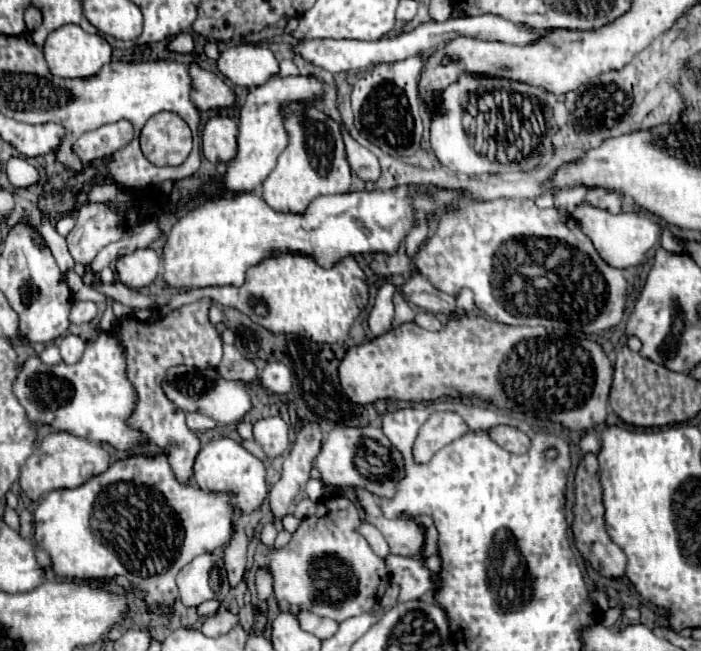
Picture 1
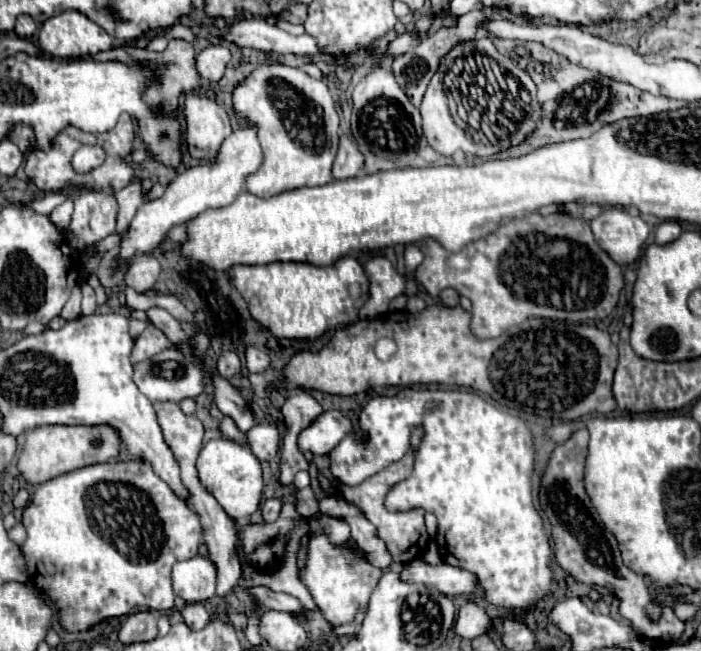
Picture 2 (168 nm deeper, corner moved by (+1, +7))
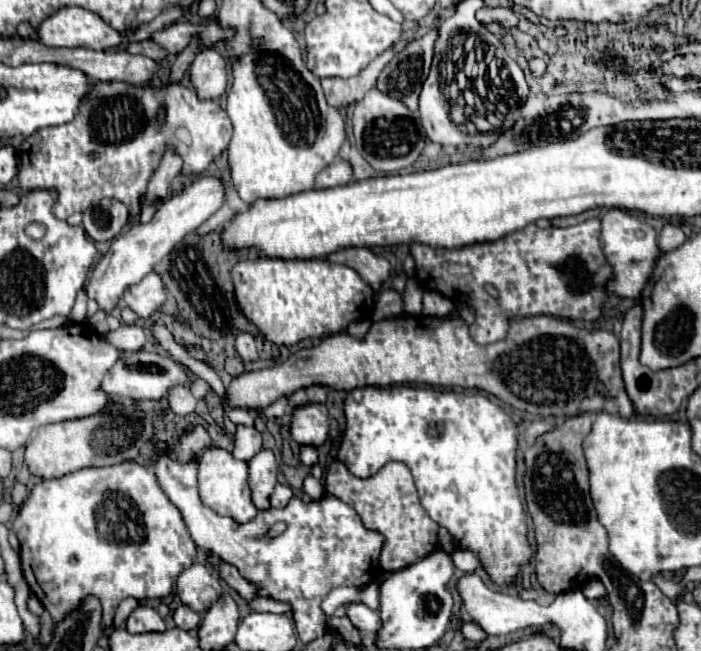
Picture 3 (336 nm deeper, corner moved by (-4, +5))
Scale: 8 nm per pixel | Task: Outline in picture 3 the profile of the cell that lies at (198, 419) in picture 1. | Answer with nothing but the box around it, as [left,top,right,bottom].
[168,386,196,416]

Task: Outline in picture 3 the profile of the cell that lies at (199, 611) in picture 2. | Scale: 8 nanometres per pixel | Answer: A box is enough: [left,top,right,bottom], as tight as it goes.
[172,604,200,630]

